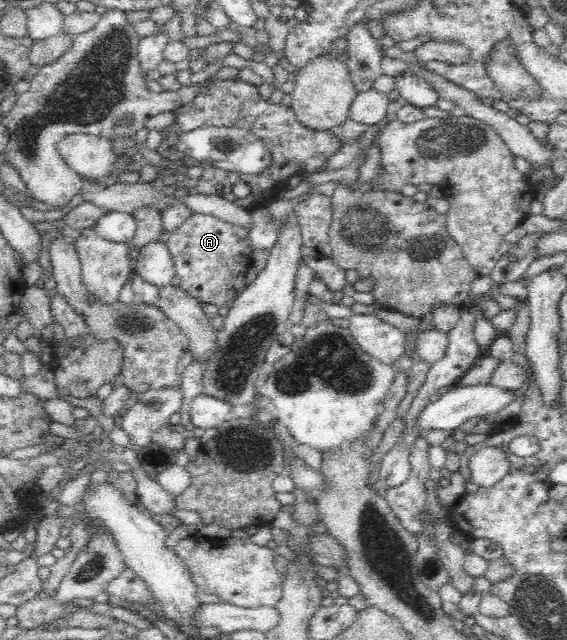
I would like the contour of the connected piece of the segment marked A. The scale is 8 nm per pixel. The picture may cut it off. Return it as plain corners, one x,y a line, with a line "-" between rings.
191,214
166,241
173,256
180,288
200,301
213,305
232,305
245,289
245,273
251,266
249,232
235,224
207,214

